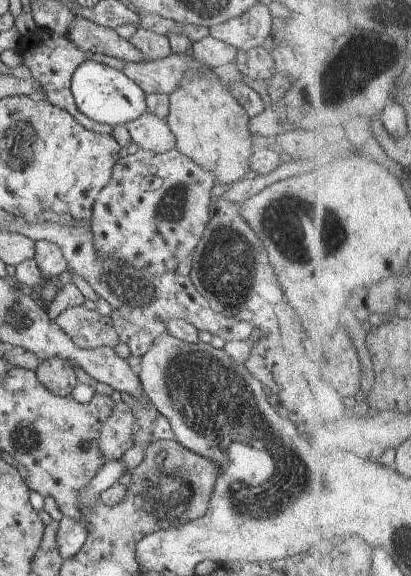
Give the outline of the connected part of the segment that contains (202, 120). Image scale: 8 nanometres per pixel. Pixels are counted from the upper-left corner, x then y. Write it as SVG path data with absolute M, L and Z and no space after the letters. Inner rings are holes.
M207 68L202 69L202 71L196 71L194 77L192 77L190 81L182 81L182 83L178 85L176 91L172 91L172 93L168 94L168 101L169 105L166 122L172 130L172 133L175 135L175 149L181 151L186 157L189 157L196 165L203 167L206 171L213 174L213 178L217 184L228 185L228 183L234 184L235 182L242 180L242 177L244 177L244 175L250 170L250 162L248 162L248 159L250 159L250 155L253 153L251 131L249 130L249 121L251 119L248 117L246 110L240 107L236 99L234 99L234 96L230 93L224 81L215 79L214 75L212 75L211 71Z

